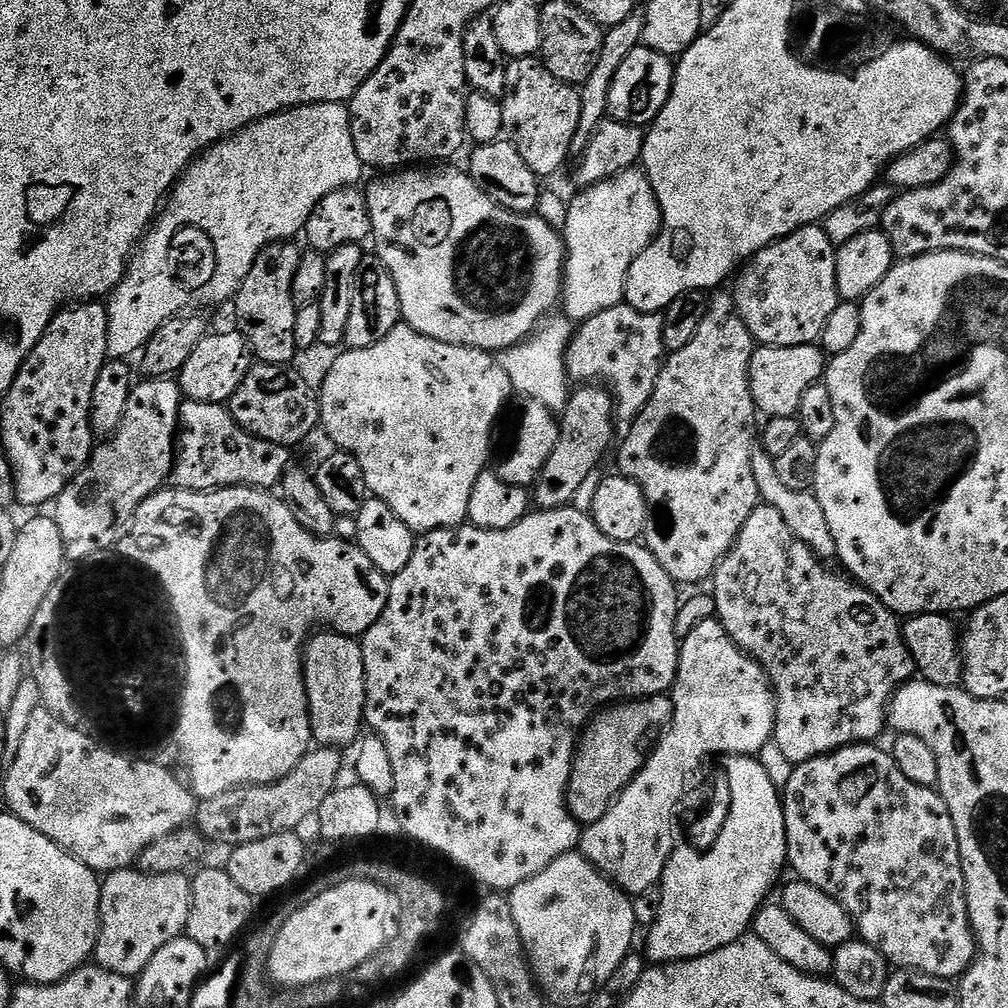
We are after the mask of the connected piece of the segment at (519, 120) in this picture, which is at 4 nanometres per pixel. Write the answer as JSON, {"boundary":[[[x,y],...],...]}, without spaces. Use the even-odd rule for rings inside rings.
{"boundary":[[[536,56],[509,59],[506,90],[502,97],[504,131],[537,178],[554,175],[570,160],[574,130],[578,130],[581,114],[579,91],[573,85],[554,78],[543,60]]]}

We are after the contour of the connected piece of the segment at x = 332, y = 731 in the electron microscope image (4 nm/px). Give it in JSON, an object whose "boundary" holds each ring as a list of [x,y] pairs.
{"boundary":[[[320,630],[307,641],[303,653],[304,689],[308,699],[308,717],[312,727],[313,741],[317,745],[337,750],[344,750],[347,744],[353,743],[352,745],[355,745],[361,735],[360,728],[365,727],[366,674],[364,673],[364,659],[360,649],[360,640],[351,636],[343,636],[341,632],[335,630]]]}

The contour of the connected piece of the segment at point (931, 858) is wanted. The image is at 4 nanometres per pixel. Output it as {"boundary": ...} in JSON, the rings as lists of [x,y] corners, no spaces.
{"boundary":[[[872,742],[851,744],[845,748],[839,748],[837,752],[825,752],[823,756],[793,767],[790,782],[783,785],[782,788],[788,864],[796,871],[793,873],[799,879],[810,882],[810,886],[818,886],[818,890],[830,894],[830,898],[837,900],[851,914],[855,935],[870,946],[874,946],[874,950],[882,953],[893,969],[925,972],[952,982],[964,975],[966,969],[972,965],[972,959],[978,951],[976,936],[972,932],[972,923],[968,917],[966,882],[962,870],[962,854],[958,846],[958,834],[954,830],[954,818],[936,788],[918,786],[914,782],[910,782],[910,778],[906,778],[906,774],[902,774],[902,770],[898,770],[891,751],[884,749],[883,752],[882,749],[876,747],[880,746]]]}

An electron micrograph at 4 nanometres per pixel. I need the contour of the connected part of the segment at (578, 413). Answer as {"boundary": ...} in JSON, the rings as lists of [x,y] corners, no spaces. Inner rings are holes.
{"boundary":[[[592,382],[587,386],[577,387],[569,395],[568,404],[559,421],[558,442],[536,477],[534,504],[537,509],[567,508],[575,501],[572,499],[591,478],[592,471],[599,466],[600,459],[607,454],[608,447],[612,444],[612,424],[614,425],[614,405],[612,394],[607,388]]]}

